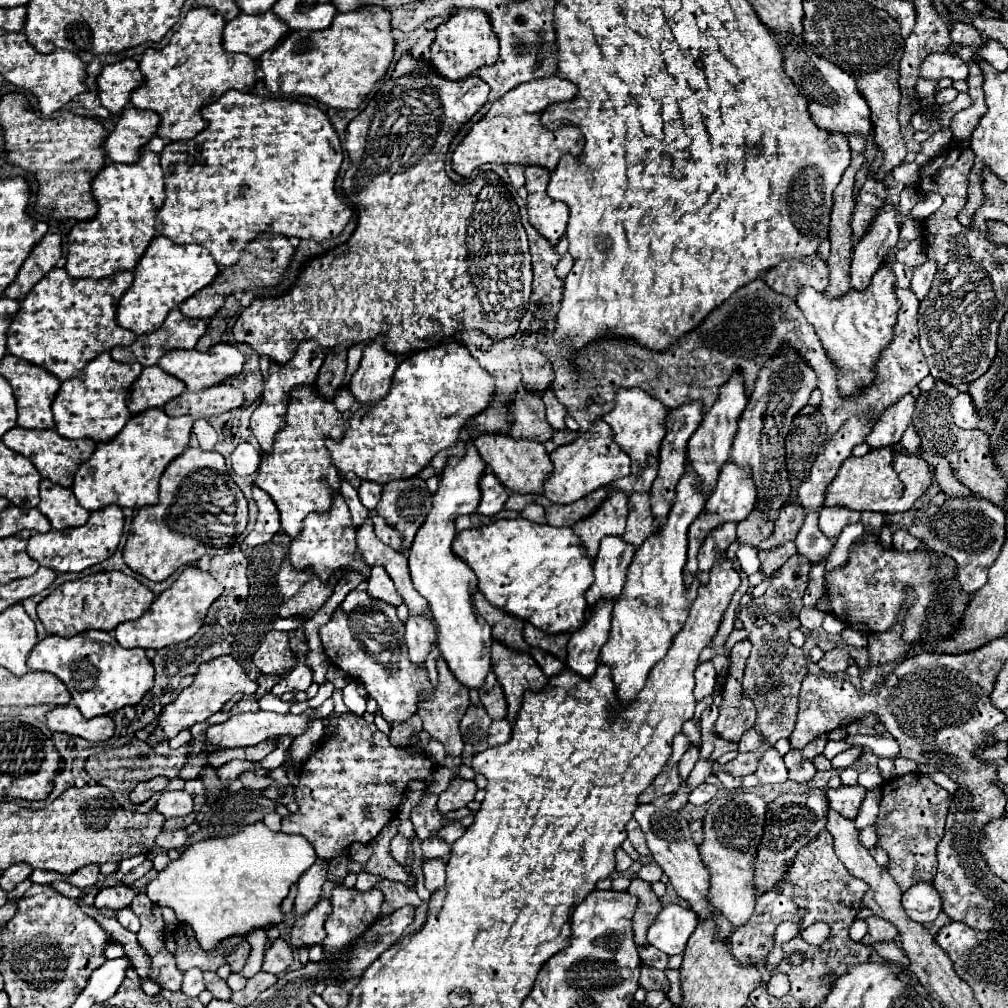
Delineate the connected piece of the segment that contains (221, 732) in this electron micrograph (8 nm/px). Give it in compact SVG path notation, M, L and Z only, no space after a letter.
M325 700L319 708L315 708L309 716L295 716L291 712L287 714L277 714L277 712L257 712L257 714L237 714L237 716L231 716L227 722L223 724L217 724L217 726L209 726L207 728L207 748L209 752L215 752L215 750L223 750L223 748L235 748L235 746L255 746L259 744L261 740L269 738L269 736L277 736L277 734L293 734L293 736L299 736L305 728L307 728L307 722L309 718L317 716L317 718L323 718L323 716L329 716L333 712L333 700Z

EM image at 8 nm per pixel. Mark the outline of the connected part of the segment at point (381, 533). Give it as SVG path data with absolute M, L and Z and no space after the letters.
M371 512L371 518L373 518L373 524L375 524L377 538L381 542L385 542L387 546L391 546L393 550L403 550L403 536L395 528L385 524L385 520L381 516L377 516L375 512Z

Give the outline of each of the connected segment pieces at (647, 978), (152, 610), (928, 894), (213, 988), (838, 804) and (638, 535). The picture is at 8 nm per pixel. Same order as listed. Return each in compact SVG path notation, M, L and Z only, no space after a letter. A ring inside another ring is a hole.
M641 966L641 980L639 984L645 988L645 990L669 990L669 980L667 976L663 974L663 970L657 970L657 968L647 968L647 966Z
M187 566L181 572L181 576L163 594L155 598L155 602L141 618L119 624L115 628L115 638L123 648L139 646L139 648L155 648L155 650L177 642L185 642L197 634L209 606L221 596L221 592L223 586L209 572L203 572L197 566Z
M917 882L907 892L903 892L903 908L907 916L915 922L929 924L941 912L941 896L935 890L933 882Z
M205 972L205 986L207 986L207 990L213 994L213 998L217 998L217 1000L229 1000L229 998L231 998L231 988L227 986L225 980L217 978L215 972ZM209 974L215 976L213 982L209 980Z
M841 786L837 790L827 788L827 798L829 798L829 808L839 812L841 816L853 820L859 812L859 804L865 798L865 788L863 786Z
M633 492L629 496L629 516L627 516L627 528L623 534L623 540L629 544L641 544L643 536L651 534L653 526L653 512L649 504L651 494L649 492Z

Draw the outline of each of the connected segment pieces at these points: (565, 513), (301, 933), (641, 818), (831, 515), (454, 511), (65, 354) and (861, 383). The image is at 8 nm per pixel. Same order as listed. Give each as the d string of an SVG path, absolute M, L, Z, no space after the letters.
M597 488L573 504L551 504L545 508L547 522L551 526L571 526L577 520L589 516L591 510L601 504L601 500L605 500L605 488Z
M321 898L307 914L301 914L295 918L295 924L291 928L291 944L321 944L325 938L325 918L331 912L331 902L327 898Z
M639 804L633 818L637 820L637 824L641 826L641 830L647 836L647 846L651 850L653 860L663 868L663 872L669 876L671 886L677 890L677 894L687 900L691 904L691 910L697 912L699 918L707 918L711 912L715 912L717 916L717 926L719 926L719 936L723 940L729 940L729 936L733 934L733 926L729 920L725 920L725 916L711 908L711 904L707 902L707 888L709 888L709 872L705 868L705 864L699 858L697 846L691 838L691 830L689 830L689 822L675 810L669 808L657 808L653 804Z
M825 506L819 514L819 528L827 538L831 538L831 536L837 536L843 530L845 524L851 524L851 522L857 522L857 520L861 520L861 516L855 510Z
M467 444L465 456L447 460L441 474L439 490L433 496L431 512L415 534L409 550L411 580L415 584L415 590L429 602L429 610L437 626L435 644L449 664L453 676L469 690L479 690L485 684L485 676L491 670L489 652L493 636L491 626L475 612L473 606L473 592L477 590L475 574L471 572L469 564L453 552L451 542L455 538L455 518L461 514L473 514L477 510L477 504L481 500L477 482L483 472L485 462L481 460L473 444Z
M51 268L21 300L21 308L7 330L7 350L17 358L43 366L59 380L75 376L87 364L87 360L93 360L95 356L99 356L99 352L109 352L113 346L129 346L135 340L131 330L119 328L119 324L115 324L115 304L119 302L119 296L123 294L123 288L127 288L127 284L131 284L131 272L127 270L115 272L111 278L73 280L63 268Z
M883 262L865 290L851 288L849 292L837 298L829 298L823 292L815 292L815 288L811 286L801 286L797 292L797 306L805 312L805 318L815 326L823 342L823 348L841 368L841 396L849 396L865 388L869 380L875 378L873 364L879 358L879 352L885 348L885 344L891 342L893 324L899 310L899 300L893 292L893 284L895 274L891 270L891 262Z

